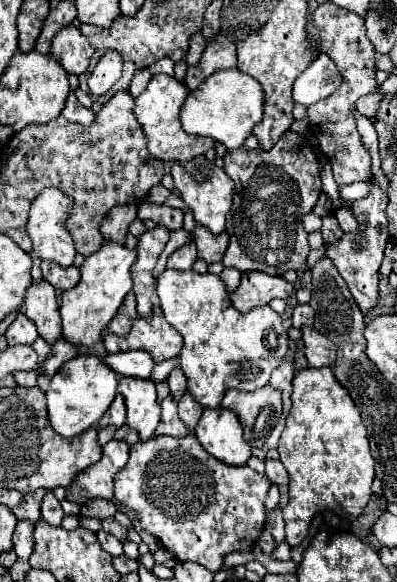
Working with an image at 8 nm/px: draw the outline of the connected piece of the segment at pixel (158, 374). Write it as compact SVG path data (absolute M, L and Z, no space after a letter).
M172 358L172 360L164 360L164 362L158 362L158 364L156 364L156 368L154 368L154 374L152 374L152 380L154 380L154 382L166 380L168 372L170 372L172 368L176 368L176 364L178 364L178 358Z

